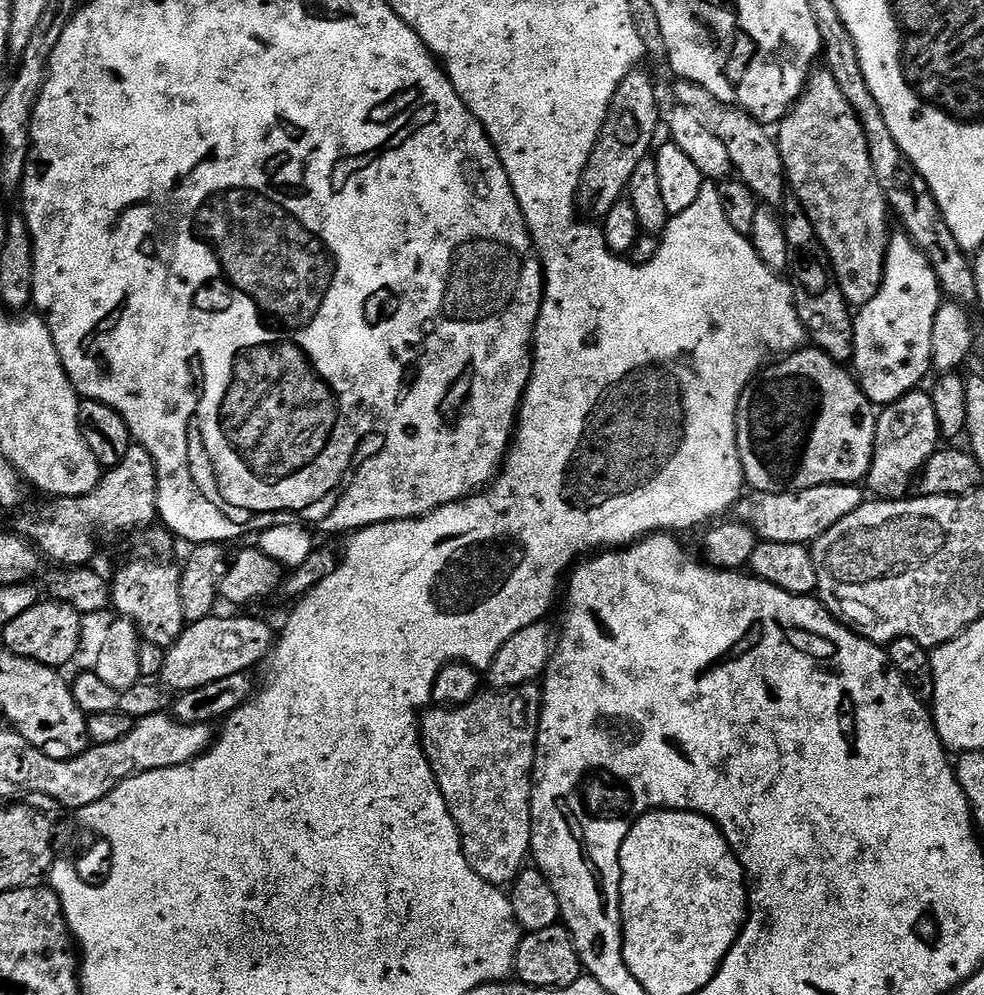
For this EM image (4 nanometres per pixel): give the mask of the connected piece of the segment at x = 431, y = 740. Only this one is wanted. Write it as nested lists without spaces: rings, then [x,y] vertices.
[[[535,683],[486,692],[461,708],[429,707],[420,720],[420,743],[424,745],[442,798],[446,798],[446,806],[458,826],[466,862],[470,862],[474,874],[487,884],[508,886],[524,871],[532,851],[532,767],[542,692]]]

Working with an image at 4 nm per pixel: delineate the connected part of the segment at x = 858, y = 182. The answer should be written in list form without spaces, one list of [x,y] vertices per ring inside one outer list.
[[[816,70],[809,76],[808,83],[804,85],[804,93],[796,99],[788,115],[779,121],[779,128],[778,143],[782,154],[782,162],[784,163],[784,176],[788,179],[791,195],[796,196],[798,202],[802,202],[802,210],[806,210],[806,214],[810,214],[810,222],[814,222],[814,231],[818,233],[818,238],[826,250],[828,262],[832,265],[832,272],[836,276],[838,286],[842,290],[848,305],[858,310],[862,306],[866,306],[866,302],[870,302],[870,298],[874,298],[874,294],[878,294],[878,290],[882,286],[884,263],[886,262],[888,241],[890,239],[890,231],[888,232],[888,220],[890,221],[888,200],[885,198],[882,186],[874,174],[874,166],[870,162],[870,150],[866,150],[866,134],[862,130],[862,122],[858,122],[858,114],[854,114],[850,102],[846,102],[846,97],[842,95],[842,90],[838,90],[838,82],[834,82],[834,74],[830,74],[827,70]]]

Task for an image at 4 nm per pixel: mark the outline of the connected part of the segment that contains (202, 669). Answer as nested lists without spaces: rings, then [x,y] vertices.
[[[213,614],[202,618],[198,622],[188,624],[183,634],[165,651],[165,665],[158,680],[169,693],[179,694],[198,690],[198,686],[206,686],[210,682],[218,682],[218,678],[230,678],[230,674],[239,672],[251,673],[252,667],[263,665],[267,661],[274,643],[274,628],[264,620],[254,620],[250,616],[219,616]]]

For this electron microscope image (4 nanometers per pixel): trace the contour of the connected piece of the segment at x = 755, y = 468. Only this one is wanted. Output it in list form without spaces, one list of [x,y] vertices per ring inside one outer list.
[[[805,346],[795,352],[787,353],[783,358],[769,363],[755,380],[751,380],[746,385],[740,395],[738,410],[736,411],[736,441],[744,471],[745,485],[758,492],[797,492],[798,490],[810,490],[810,486],[826,486],[827,484],[859,485],[867,477],[869,470],[872,469],[872,455],[876,445],[877,415],[877,409],[872,401],[866,398],[866,394],[860,389],[855,375],[845,365],[831,360],[825,352],[820,351],[815,346]]]

